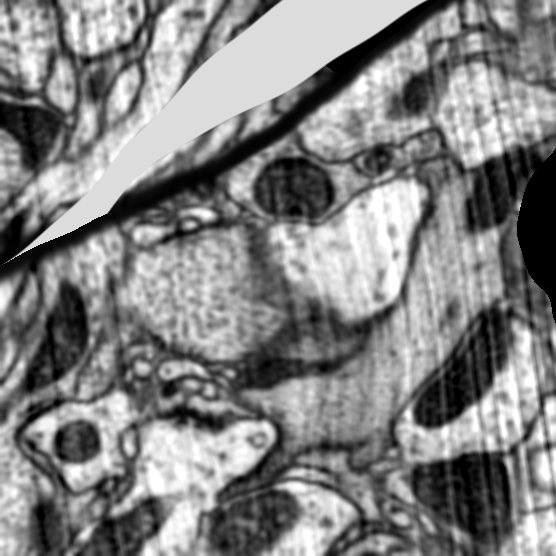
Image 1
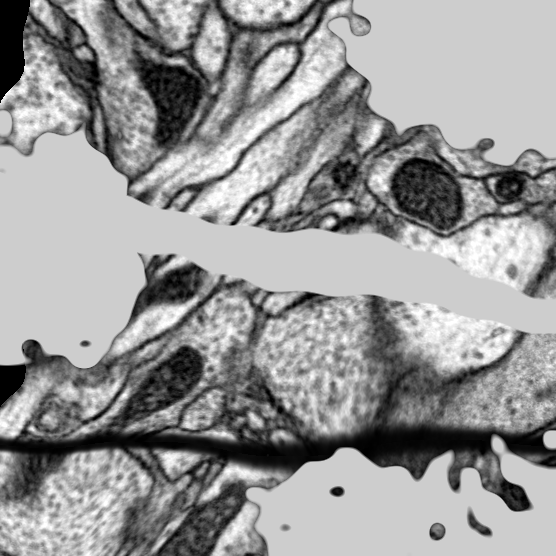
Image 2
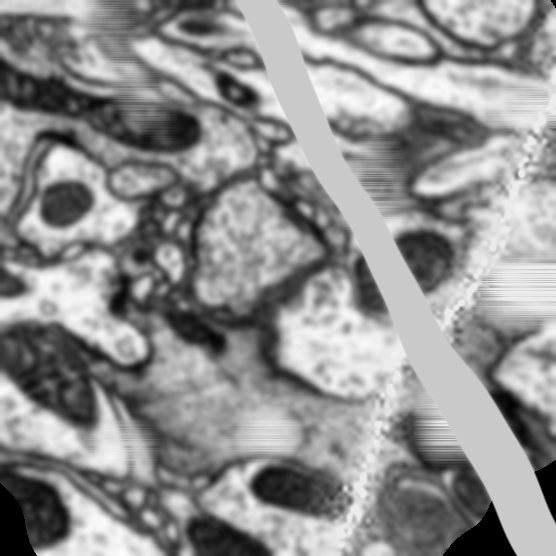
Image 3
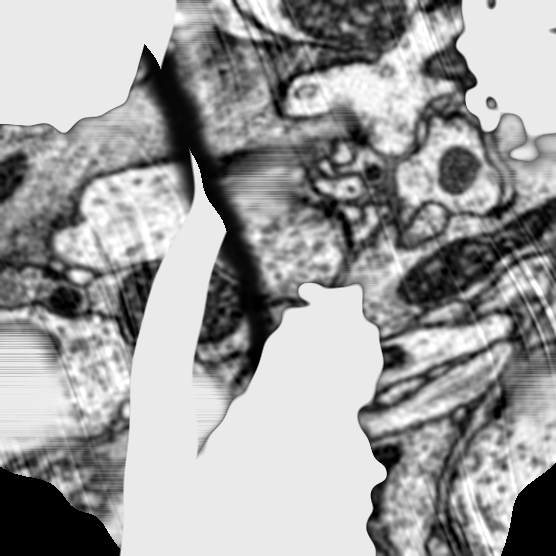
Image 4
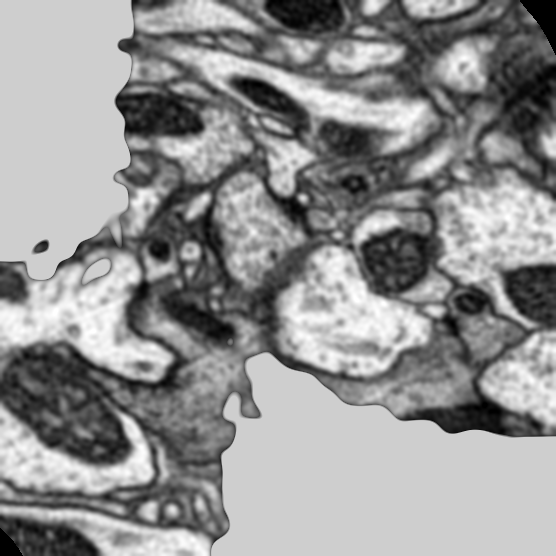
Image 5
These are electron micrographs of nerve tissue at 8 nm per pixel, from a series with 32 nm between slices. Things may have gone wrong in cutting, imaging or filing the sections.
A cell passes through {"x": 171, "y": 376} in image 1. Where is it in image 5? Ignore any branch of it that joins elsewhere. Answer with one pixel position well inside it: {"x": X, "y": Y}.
{"x": 192, "y": 250}

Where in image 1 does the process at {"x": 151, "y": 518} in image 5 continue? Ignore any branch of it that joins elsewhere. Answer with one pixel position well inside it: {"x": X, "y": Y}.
{"x": 360, "y": 486}

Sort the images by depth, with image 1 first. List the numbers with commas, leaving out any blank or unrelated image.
1, 2, 3, 4, 5

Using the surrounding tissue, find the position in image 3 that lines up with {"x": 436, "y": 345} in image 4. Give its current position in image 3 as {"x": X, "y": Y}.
{"x": 201, "y": 75}

